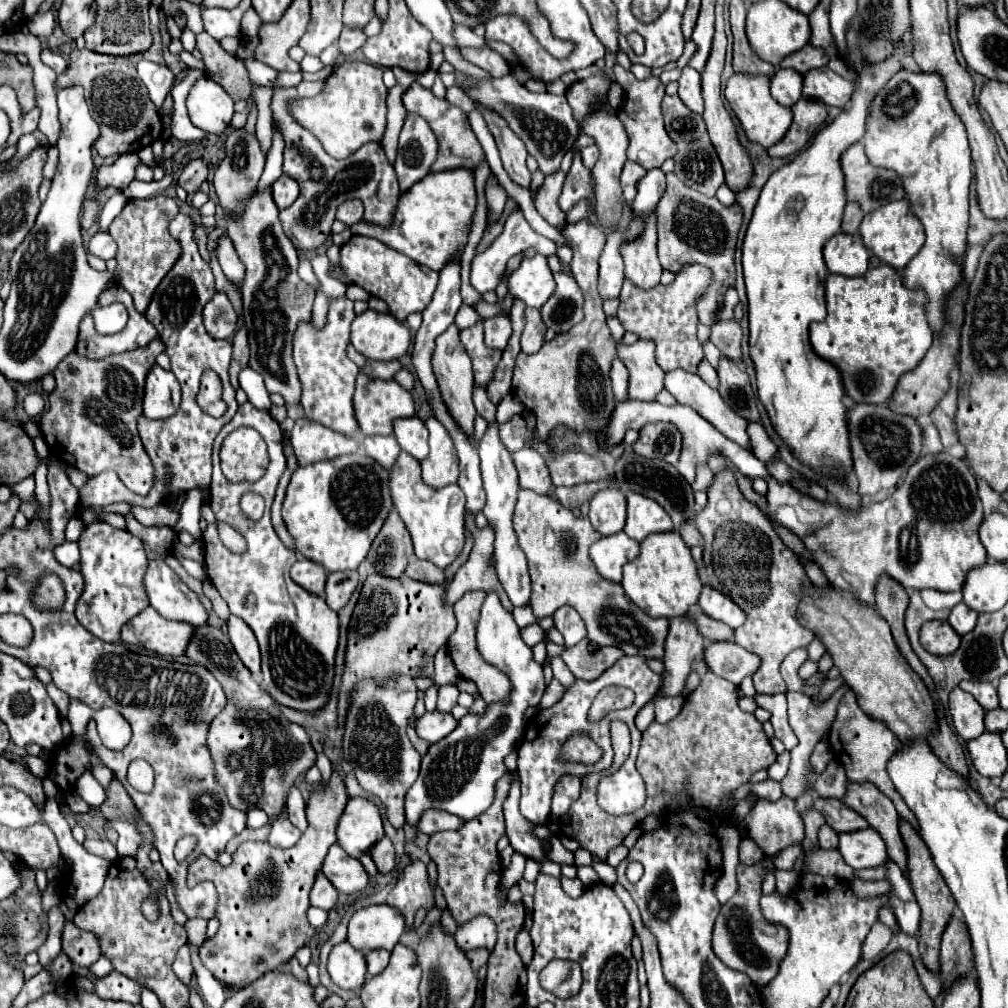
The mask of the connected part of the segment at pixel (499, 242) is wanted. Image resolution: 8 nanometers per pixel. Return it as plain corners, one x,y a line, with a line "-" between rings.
514,210
510,212
510,216
506,218
506,224
504,224
504,230
502,234
490,244
490,248
486,248
484,252
478,252
472,260
472,270
470,270
470,284
476,292
484,294
488,290
494,290
500,282
500,276
508,264
508,260
518,254
518,252
524,252
528,248
534,248
538,254
544,254
544,256
552,256
556,254
556,244
552,240
548,240
546,236
540,236
532,230
532,226
526,222
522,210

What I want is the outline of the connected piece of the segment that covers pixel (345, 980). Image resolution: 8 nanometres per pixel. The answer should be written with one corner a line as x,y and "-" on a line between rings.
342,942
330,952
328,972
340,988
358,992
366,980
366,956
348,942

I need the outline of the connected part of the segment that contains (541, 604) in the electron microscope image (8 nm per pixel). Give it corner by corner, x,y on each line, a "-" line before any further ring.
530,490
518,492
518,504
514,510
514,532
518,544
528,558
528,570
532,578
532,608
534,616
552,616
560,606
572,606
588,628
588,640
598,646
616,646
628,656
662,658
664,642
668,634
666,618
650,618
638,606
632,606
630,598
620,584
604,580
596,566
590,562
588,548
602,538
588,518
574,514
550,496
540,496

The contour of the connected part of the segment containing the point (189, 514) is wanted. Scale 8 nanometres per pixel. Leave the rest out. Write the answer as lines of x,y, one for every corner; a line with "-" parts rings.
192,490
188,492
190,496
186,496
184,504
180,506
180,518
178,522
172,526
172,530
178,534
180,530
192,532
194,536
198,536
196,532
200,532
198,528
198,518
200,518
200,502
202,502
202,494
204,490

